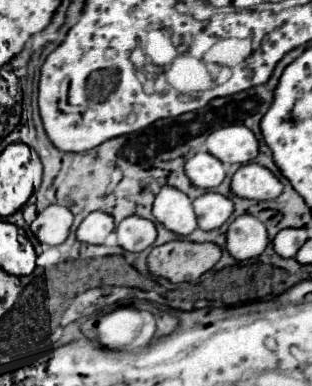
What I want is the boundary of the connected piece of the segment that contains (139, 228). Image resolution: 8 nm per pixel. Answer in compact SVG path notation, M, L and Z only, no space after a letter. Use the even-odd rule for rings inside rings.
M131 215L117 225L117 243L129 253L139 253L153 245L157 237L157 229L151 221Z

